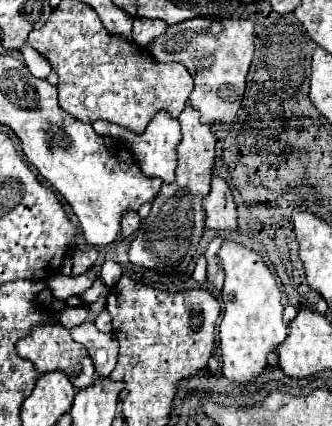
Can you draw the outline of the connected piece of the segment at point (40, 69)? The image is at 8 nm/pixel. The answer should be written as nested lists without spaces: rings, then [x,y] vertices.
[[[25,41],[25,45],[23,45],[23,49],[21,49],[21,55],[23,55],[25,65],[27,65],[27,69],[31,71],[31,75],[41,77],[41,79],[49,75],[49,71],[51,71],[49,61],[47,61],[41,53],[37,53],[27,41]]]

